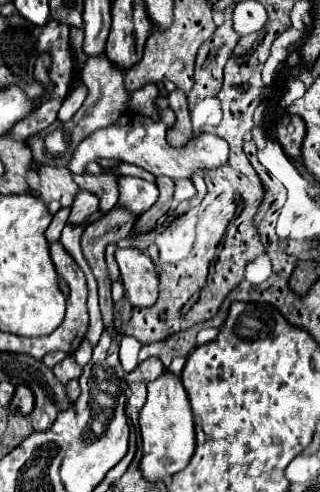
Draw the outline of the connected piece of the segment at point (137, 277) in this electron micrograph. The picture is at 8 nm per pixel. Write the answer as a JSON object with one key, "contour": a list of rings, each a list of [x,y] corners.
{"contour":[[[116,249],[116,263],[132,307],[150,307],[158,299],[158,273],[152,259],[138,249]]]}

